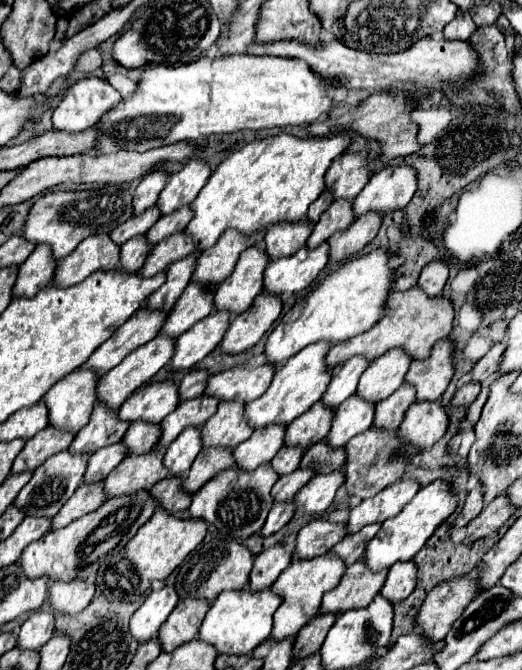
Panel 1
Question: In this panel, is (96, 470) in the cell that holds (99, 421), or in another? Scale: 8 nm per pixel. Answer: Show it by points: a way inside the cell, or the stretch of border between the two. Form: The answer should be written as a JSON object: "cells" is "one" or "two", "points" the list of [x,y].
{"cells":"two","points":[[91,455],[94,452],[99,451],[100,448],[105,448],[108,447],[110,444],[115,444],[116,442],[122,441]]}

